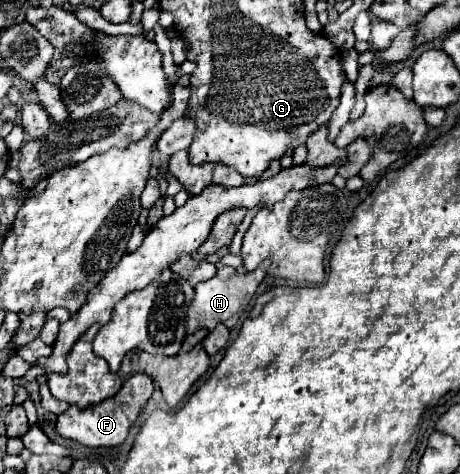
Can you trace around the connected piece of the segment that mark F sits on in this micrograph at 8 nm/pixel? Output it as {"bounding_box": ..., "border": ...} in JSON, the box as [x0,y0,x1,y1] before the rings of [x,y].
{"bounding_box":[57,374,153,448],"border":[[[133,374],[123,382],[123,388],[117,396],[111,396],[103,400],[101,404],[95,404],[87,410],[79,410],[77,406],[69,406],[67,412],[59,414],[57,418],[57,434],[61,438],[75,440],[89,448],[115,448],[121,446],[129,434],[129,428],[135,424],[141,408],[147,404],[147,400],[153,394],[153,380],[147,374]]]}

